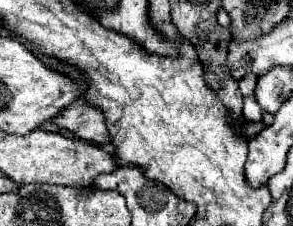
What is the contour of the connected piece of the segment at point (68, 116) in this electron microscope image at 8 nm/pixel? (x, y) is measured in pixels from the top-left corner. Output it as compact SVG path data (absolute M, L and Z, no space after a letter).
M83 100L73 102L73 106L67 106L55 118L51 118L51 124L55 124L59 130L73 132L75 138L81 138L83 142L109 142L103 114L85 104Z

